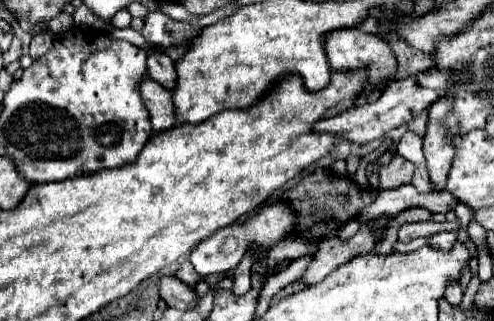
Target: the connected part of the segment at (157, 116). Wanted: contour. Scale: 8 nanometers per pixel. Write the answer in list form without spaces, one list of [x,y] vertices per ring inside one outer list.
[[[146,78],[142,80],[142,100],[150,112],[150,123],[152,130],[159,132],[172,128],[176,124],[174,120],[174,106],[172,106],[172,96],[170,90],[160,86],[158,82]]]

